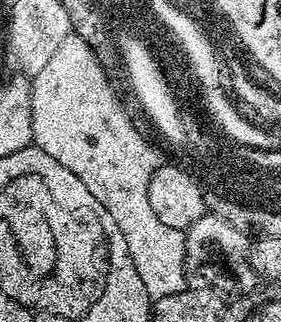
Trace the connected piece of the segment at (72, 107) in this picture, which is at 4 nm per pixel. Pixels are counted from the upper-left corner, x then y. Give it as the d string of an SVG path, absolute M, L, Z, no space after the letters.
M73 33L66 36L57 46L56 53L49 58L48 65L45 65L32 80L31 121L34 130L32 143L44 153L48 153L48 157L56 157L56 161L60 161L64 169L72 169L72 173L76 173L76 177L80 177L80 181L88 185L88 193L98 193L98 141L102 143L110 141L112 149L116 147L114 143L124 143L118 145L124 149L136 149L136 151L124 151L124 167L116 165L116 169L112 169L116 175L130 175L130 173L134 175L134 177L118 177L118 185L124 185L122 191L126 195L122 195L122 199L116 199L120 197L120 187L118 187L118 195L112 193L114 199L104 199L104 201L106 203L118 201L118 205L112 203L108 213L112 213L112 221L120 225L120 233L124 233L124 241L128 241L128 253L132 257L132 265L136 265L136 273L140 273L144 289L148 289L151 300L155 301L180 293L188 287L185 263L186 237L183 232L172 229L172 225L164 225L164 221L160 221L160 217L156 217L156 213L152 211L152 204L148 201L148 185L155 169L160 166L160 159L154 152L153 145L149 143L151 140L130 127L122 111L118 110L118 104L115 103L109 88L110 78L107 68L102 67L83 37Z

